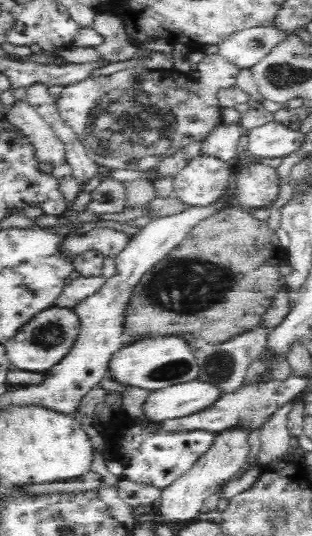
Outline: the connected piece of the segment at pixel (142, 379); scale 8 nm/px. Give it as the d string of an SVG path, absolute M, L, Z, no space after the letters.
M181 335L145 336L121 347L109 360L108 376L119 383L157 391L167 386L192 381L199 374L199 363L194 350Z

